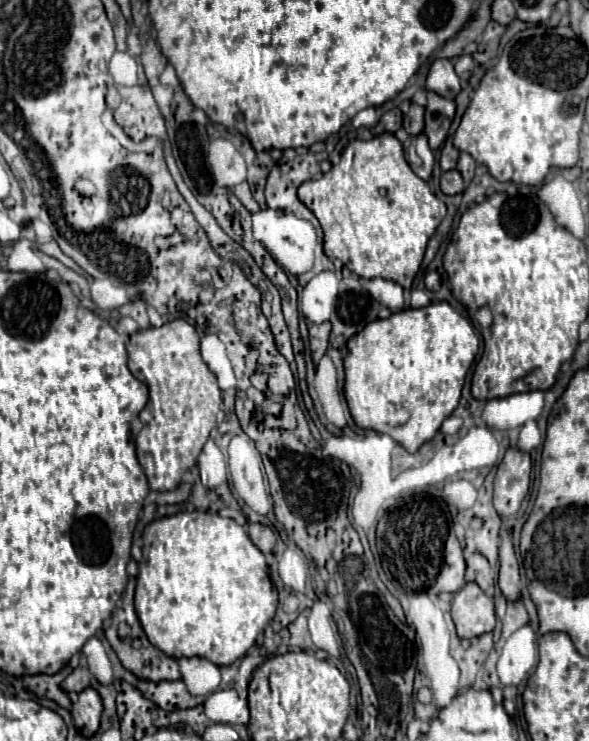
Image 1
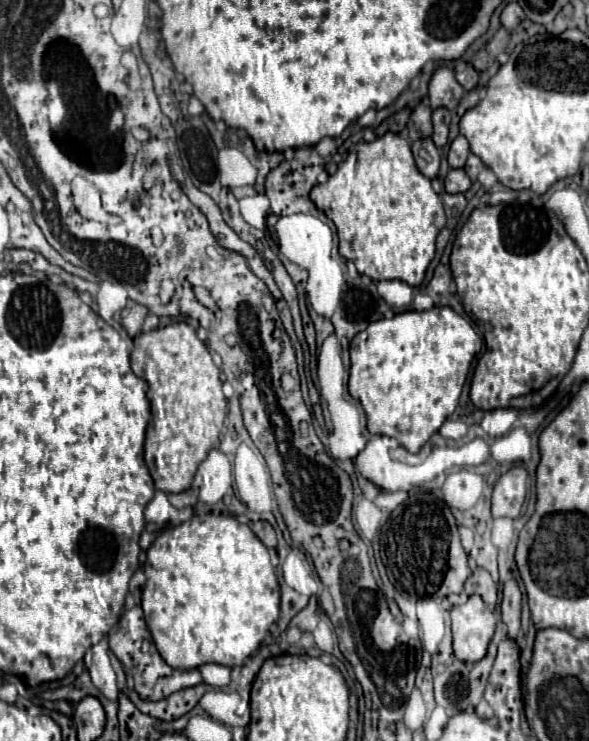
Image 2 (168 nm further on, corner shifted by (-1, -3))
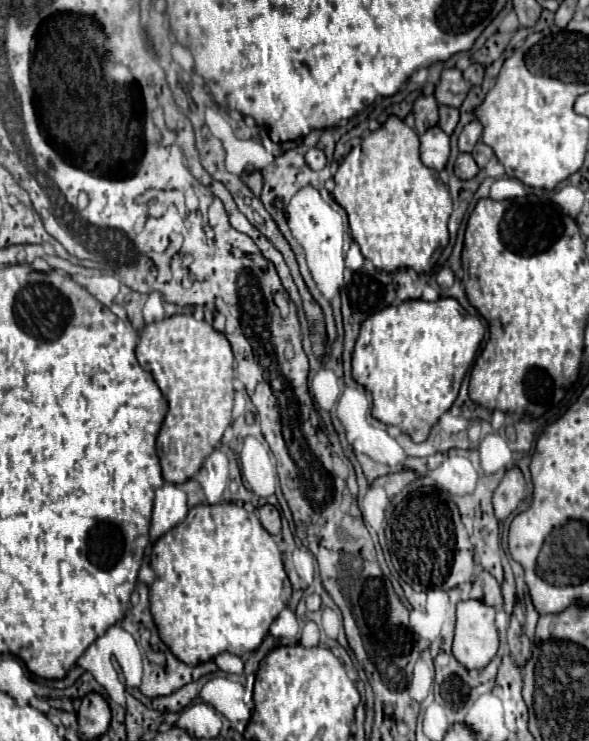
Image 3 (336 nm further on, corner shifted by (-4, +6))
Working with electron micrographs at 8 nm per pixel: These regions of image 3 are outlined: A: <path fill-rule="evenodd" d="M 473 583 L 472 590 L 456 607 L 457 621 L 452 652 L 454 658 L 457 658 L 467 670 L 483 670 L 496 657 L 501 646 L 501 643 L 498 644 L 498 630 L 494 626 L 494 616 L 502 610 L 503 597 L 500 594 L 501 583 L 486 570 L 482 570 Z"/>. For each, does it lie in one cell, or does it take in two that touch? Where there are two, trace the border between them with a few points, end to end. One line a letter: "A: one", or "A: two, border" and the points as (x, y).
A: two, border (467, 597), (479, 599), (499, 610)

